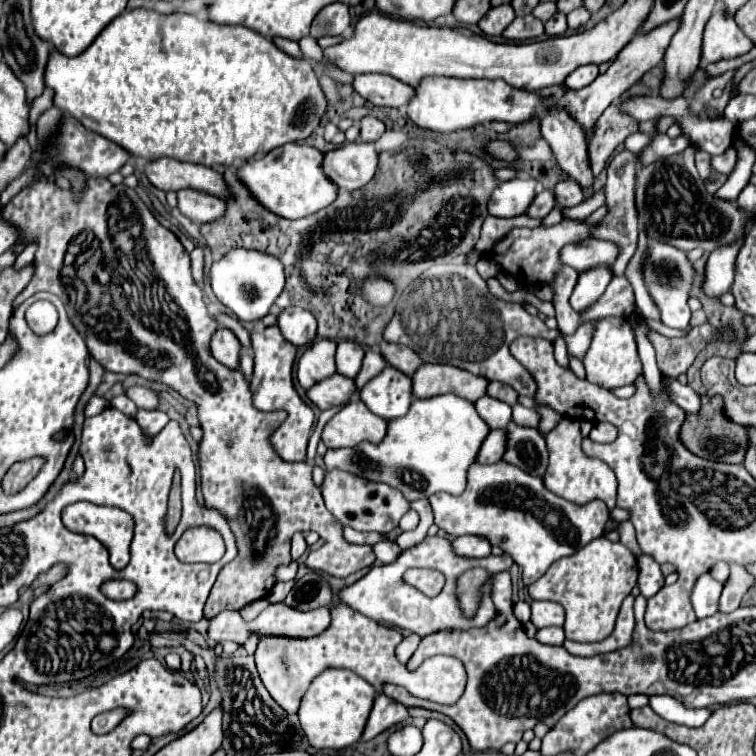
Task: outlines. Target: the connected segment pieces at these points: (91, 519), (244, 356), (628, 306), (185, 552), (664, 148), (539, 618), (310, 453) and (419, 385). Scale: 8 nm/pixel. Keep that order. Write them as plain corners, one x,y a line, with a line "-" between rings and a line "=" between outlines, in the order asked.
75,502
75,504
69,504
63,512
63,524
69,528
69,530
77,530
77,532
85,532
85,534
91,534
95,536
97,540
101,540
109,552
113,554
113,568
115,570
123,570
127,564
129,564
129,544
131,544
131,538
133,538
133,518
127,514
127,512
121,512
121,508
109,508
109,506
95,506
91,502
=
247,348
241,350
241,366
239,366
239,370
245,374
245,380
249,382
251,374
253,374
253,356
247,352
=
615,276
603,296
581,312
581,322
599,320
605,316
631,316
633,314
633,290
627,278
=
191,528
181,536
175,546
175,554
181,562
217,562
225,554
225,544
213,528
=
641,122
639,130
653,136
653,142
639,154
641,164
649,164
649,160
659,160
659,156
673,156
677,152
683,152
691,144
685,134
677,138
669,138
667,134
657,132
655,122
=
531,602
531,622
537,628
547,626
563,626
565,612
557,602
=
321,428
313,429
311,436
308,440
306,458
308,461
313,461
317,454
317,446
321,439
=
421,364
411,376
411,382
413,398
433,398
437,394
453,392
469,402
485,396
485,386
489,384
485,378
449,364

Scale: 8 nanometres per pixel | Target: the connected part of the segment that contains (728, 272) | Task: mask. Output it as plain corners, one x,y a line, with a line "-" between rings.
741,242
737,246
725,246
711,252
707,270
705,270
705,294
707,296
719,296
723,292
729,292
733,284
733,264
737,258
737,252
741,248

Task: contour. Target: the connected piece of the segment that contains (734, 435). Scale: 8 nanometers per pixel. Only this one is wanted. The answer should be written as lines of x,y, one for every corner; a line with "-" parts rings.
699,394
699,396
701,396
701,410
697,414
685,412
685,422
679,428
679,438
683,446
699,458
709,458
709,460
729,462
729,464
743,462
745,444
747,444
745,428
725,418
721,396
711,396
711,398
707,394

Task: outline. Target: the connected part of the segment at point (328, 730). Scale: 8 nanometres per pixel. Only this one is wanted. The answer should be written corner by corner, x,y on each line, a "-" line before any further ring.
349,670
321,672
307,688
297,712
299,724
309,744
317,750
341,750
345,746
355,744
361,736
361,730
365,728
365,720
369,718
373,698
375,698
373,686
361,680
357,674

